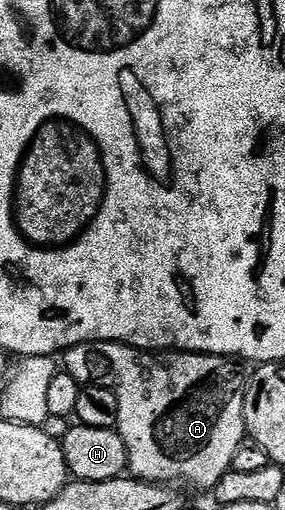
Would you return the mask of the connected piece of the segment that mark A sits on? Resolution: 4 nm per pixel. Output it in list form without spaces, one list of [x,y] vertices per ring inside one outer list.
[[[90,340],[84,344],[78,344],[67,349],[61,356],[62,367],[80,382],[102,382],[114,388],[117,394],[117,431],[119,437],[125,442],[127,447],[127,467],[130,475],[136,480],[148,482],[179,482],[184,480],[187,484],[196,484],[199,488],[214,489],[223,475],[231,471],[233,453],[237,451],[237,446],[247,436],[245,426],[245,414],[243,413],[243,399],[247,389],[244,365],[238,359],[229,356],[209,356],[201,352],[177,352],[168,350],[165,352],[145,352],[141,348],[131,348],[127,344],[117,344],[114,340]]]

